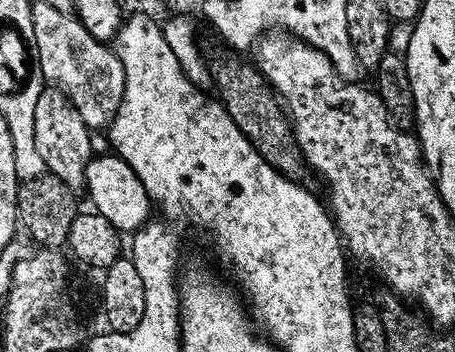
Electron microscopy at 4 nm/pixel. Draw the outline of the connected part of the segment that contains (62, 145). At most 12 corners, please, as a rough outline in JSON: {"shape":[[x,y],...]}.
{"shape":[[52,85],[33,103],[46,172],[84,188],[91,128]]}

